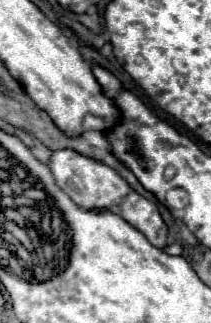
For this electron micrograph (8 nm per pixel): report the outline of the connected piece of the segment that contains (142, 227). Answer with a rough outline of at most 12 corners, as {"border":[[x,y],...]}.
{"border":[[55,150],[57,186],[81,208],[111,210],[157,246],[167,226],[107,164]]}

